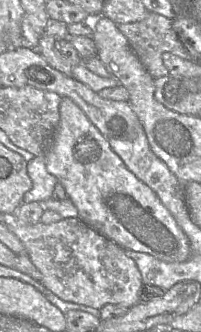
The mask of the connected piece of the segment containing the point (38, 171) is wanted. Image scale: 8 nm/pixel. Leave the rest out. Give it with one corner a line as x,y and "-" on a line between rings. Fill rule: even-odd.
35,156
27,164
32,188
24,195
23,203
41,202
52,198
58,179
48,173
44,156

